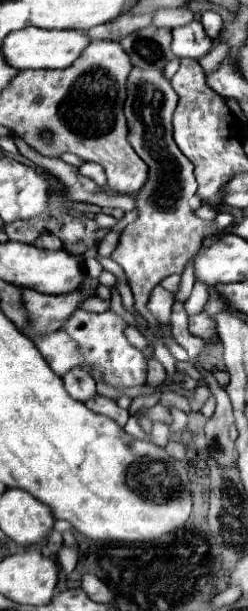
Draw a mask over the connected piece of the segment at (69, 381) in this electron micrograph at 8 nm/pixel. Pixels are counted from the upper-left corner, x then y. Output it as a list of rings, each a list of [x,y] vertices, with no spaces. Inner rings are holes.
[[[72,369],[66,375],[62,375],[66,391],[76,399],[76,401],[86,401],[96,393],[96,383],[94,379],[82,369],[82,381],[80,381],[80,369]]]

